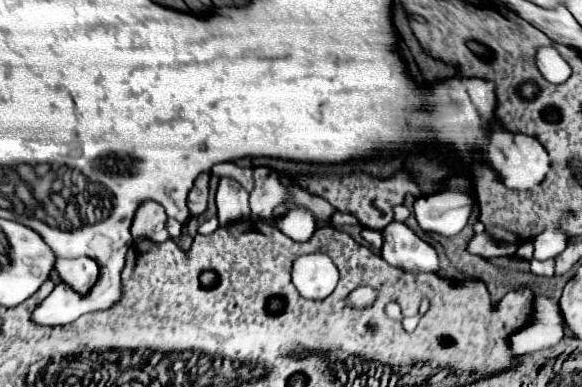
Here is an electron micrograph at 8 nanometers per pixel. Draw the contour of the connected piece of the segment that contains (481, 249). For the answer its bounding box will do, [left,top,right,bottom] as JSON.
[469,234,517,258]

